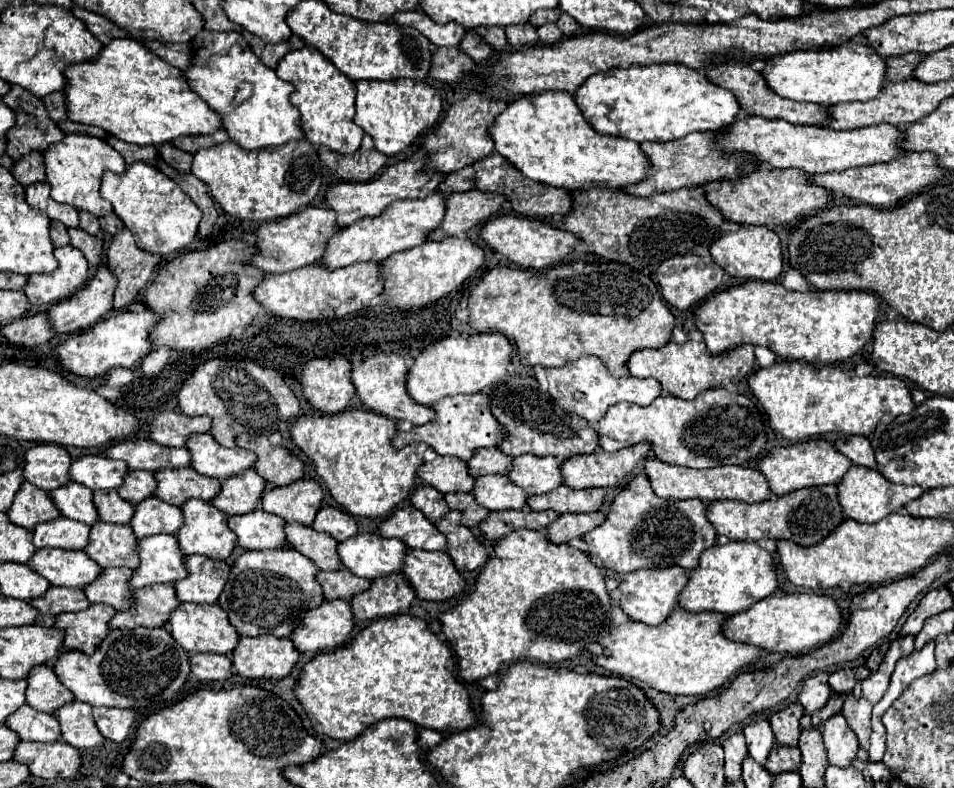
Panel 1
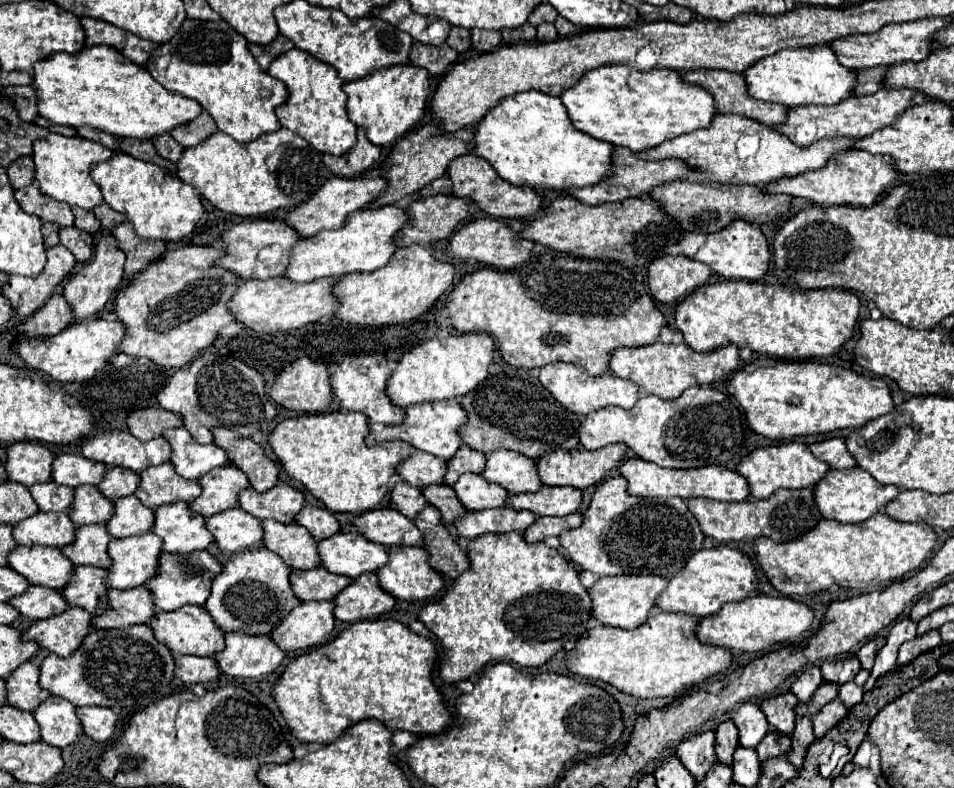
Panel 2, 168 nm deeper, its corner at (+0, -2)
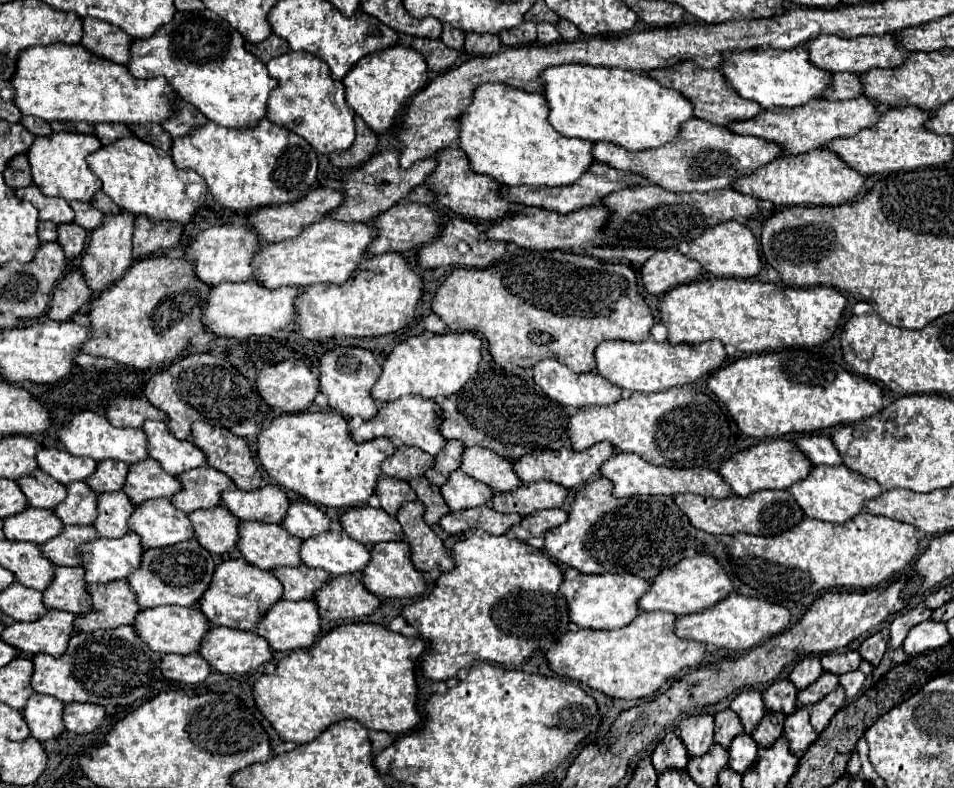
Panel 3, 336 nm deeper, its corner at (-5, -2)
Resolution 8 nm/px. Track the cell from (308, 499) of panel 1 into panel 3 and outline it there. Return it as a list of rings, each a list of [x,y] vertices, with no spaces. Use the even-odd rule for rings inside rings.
[[[264,486],[254,492],[244,492],[238,488],[228,488],[222,494],[222,504],[230,508],[240,520],[262,520],[262,522],[282,522],[290,500],[278,486]]]

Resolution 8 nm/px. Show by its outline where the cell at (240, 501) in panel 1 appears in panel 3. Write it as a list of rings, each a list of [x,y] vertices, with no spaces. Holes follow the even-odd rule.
[[[200,466],[178,476],[184,488],[172,498],[172,504],[190,514],[202,508],[216,508],[222,504],[222,492],[232,488],[234,482],[224,472],[212,466]]]

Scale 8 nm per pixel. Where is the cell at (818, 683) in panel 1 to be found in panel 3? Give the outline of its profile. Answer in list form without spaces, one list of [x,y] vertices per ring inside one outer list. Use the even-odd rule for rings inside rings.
[[[806,658],[796,662],[794,670],[790,672],[790,682],[800,690],[800,688],[808,688],[810,684],[814,684],[814,680],[818,680],[818,676],[824,672],[820,658]]]

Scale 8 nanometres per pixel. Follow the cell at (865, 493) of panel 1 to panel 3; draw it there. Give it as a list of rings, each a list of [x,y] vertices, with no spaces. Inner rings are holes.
[[[814,466],[808,478],[788,488],[808,518],[824,522],[846,522],[864,510],[868,500],[878,498],[884,490],[876,480],[864,478],[858,472],[850,472],[846,466]]]

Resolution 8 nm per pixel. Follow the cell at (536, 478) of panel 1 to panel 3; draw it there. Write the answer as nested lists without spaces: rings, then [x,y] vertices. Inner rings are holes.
[[[466,448],[460,470],[468,476],[488,484],[496,492],[510,492],[522,486],[522,480],[514,474],[514,462],[490,452],[488,448]]]

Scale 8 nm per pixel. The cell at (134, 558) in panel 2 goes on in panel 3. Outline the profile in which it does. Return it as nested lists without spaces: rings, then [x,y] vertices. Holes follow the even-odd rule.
[[[136,532],[124,538],[96,538],[80,548],[90,584],[126,580],[142,566],[142,542]]]

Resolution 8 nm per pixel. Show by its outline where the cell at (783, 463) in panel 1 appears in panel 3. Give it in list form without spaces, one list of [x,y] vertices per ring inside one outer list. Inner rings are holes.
[[[778,438],[778,440],[762,442],[762,444],[756,444],[748,450],[734,454],[730,460],[726,460],[720,466],[718,472],[722,474],[722,478],[730,484],[730,488],[738,496],[750,496],[752,492],[758,492],[758,490],[788,488],[790,484],[804,480],[810,474],[810,468],[812,468],[810,460],[806,460],[806,456],[802,456],[802,452],[798,452],[798,446],[794,442]]]

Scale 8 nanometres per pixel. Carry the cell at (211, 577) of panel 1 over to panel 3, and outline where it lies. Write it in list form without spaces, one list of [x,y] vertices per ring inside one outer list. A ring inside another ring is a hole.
[[[196,540],[178,542],[166,548],[150,548],[144,552],[142,568],[128,576],[130,588],[138,596],[138,604],[142,608],[156,608],[164,604],[178,604],[178,606],[194,606],[206,592],[212,582],[214,574],[214,560],[210,552],[206,552]]]

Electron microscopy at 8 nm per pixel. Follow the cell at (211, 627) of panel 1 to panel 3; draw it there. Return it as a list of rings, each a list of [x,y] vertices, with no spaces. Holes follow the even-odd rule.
[[[158,606],[158,608],[150,608],[150,610],[142,610],[136,616],[136,624],[134,624],[138,636],[150,646],[154,648],[154,652],[160,654],[192,654],[198,652],[200,642],[204,638],[204,634],[208,632],[210,624],[206,620],[206,616],[202,614],[202,610],[198,606]]]

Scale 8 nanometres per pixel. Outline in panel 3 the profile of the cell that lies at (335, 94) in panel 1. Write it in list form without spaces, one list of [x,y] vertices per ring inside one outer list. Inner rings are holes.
[[[288,52],[272,58],[266,68],[270,76],[280,82],[268,98],[266,116],[274,124],[298,132],[320,154],[344,152],[346,148],[350,148],[356,138],[354,112],[344,100],[344,84],[330,76],[330,68],[326,68],[326,62],[310,56],[308,52]]]

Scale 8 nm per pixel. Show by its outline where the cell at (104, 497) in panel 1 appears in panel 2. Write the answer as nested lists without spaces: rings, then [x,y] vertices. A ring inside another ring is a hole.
[[[83,484],[75,488],[75,498],[69,510],[69,518],[77,527],[87,524],[105,524],[113,514],[113,502],[105,500],[95,486]]]

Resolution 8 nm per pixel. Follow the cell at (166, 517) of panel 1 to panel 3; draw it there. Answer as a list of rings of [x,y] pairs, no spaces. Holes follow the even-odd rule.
[[[106,492],[98,496],[98,518],[94,528],[104,538],[122,538],[130,532],[128,520],[134,514],[130,498],[124,492]]]

